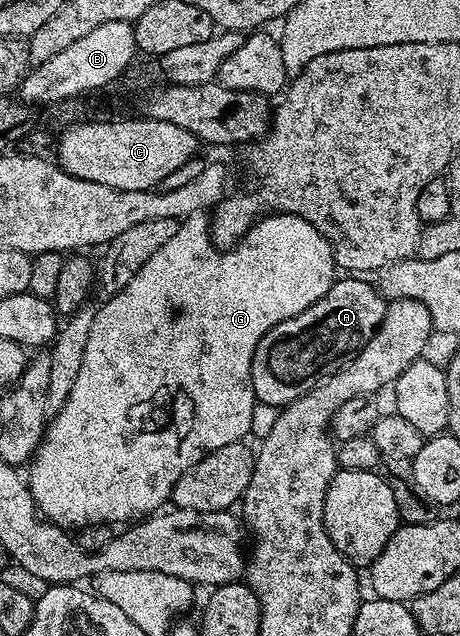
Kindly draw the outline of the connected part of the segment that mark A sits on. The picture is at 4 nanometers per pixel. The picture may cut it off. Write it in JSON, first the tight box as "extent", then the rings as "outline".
{"extent":[251,276,387,408],"outline":[[[341,276],[333,283],[333,287],[322,298],[315,300],[303,312],[275,324],[259,340],[255,348],[255,356],[251,360],[251,384],[258,402],[271,404],[278,408],[284,408],[303,396],[319,380],[323,380],[332,374],[338,366],[342,365],[354,352],[361,349],[366,342],[371,340],[373,332],[379,328],[379,324],[385,315],[387,299],[372,281],[364,282],[361,276]]]}

